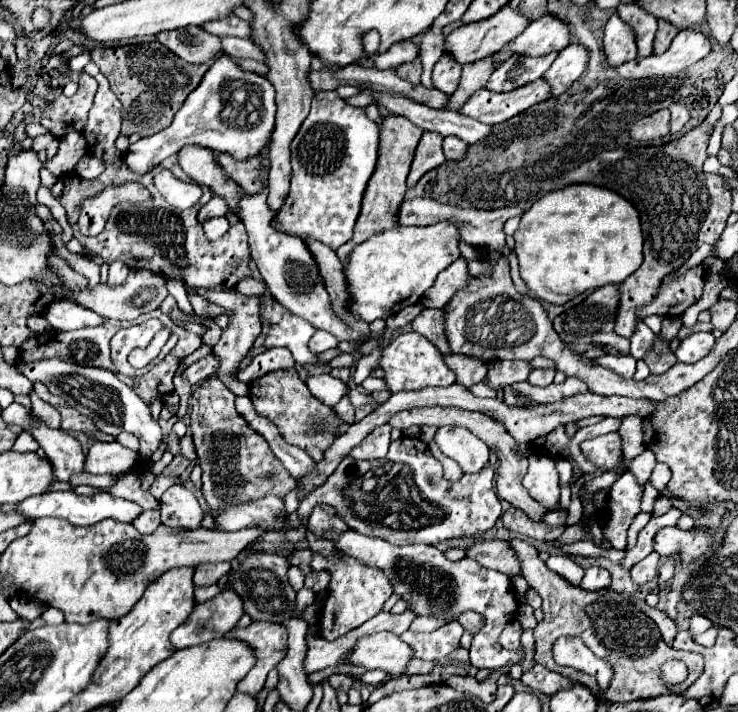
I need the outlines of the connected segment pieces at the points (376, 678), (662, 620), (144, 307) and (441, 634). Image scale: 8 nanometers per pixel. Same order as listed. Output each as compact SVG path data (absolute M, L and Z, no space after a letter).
M369 670L366 673L364 673L361 676L356 676L352 673L349 673L348 675L353 676L356 680L359 680L365 684L373 684L377 685L382 683L386 677L391 677L390 674L387 672L384 672L382 670Z
M628 596L630 598L630 602L634 604L634 606L638 606L648 618L652 618L654 622L656 622L656 626L658 626L658 630L660 630L660 634L662 634L662 638L664 638L664 642L670 646L672 644L672 640L674 640L674 636L676 636L676 624L664 614L664 612L660 612L658 608L650 608L644 600L636 600L634 596Z
M132 270L128 280L116 288L108 288L106 284L98 284L92 292L90 290L82 290L82 292L74 292L72 294L74 300L88 308L94 310L96 314L104 316L104 318L114 318L114 320L136 320L142 314L148 314L156 308L160 308L160 304L164 302L164 298L168 296L166 290L166 280L154 272L148 270Z
M448 622L430 634L424 632L404 632L402 640L414 648L414 656L430 662L442 662L458 644L460 644L462 628L460 624Z

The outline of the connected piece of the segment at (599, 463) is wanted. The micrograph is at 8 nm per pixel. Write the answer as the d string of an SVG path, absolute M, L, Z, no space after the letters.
M616 432L604 434L594 440L586 440L580 444L584 456L596 464L596 468L606 466L606 470L612 470L622 460L622 446L620 436Z

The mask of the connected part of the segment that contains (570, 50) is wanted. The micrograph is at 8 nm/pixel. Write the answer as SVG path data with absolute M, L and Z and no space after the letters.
M570 44L564 48L550 70L542 76L552 84L552 96L558 96L560 92L566 92L574 80L582 76L582 72L588 66L588 50L582 44Z

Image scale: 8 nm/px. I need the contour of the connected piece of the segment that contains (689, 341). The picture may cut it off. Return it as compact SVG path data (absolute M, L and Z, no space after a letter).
M694 332L692 336L688 336L686 340L680 342L678 350L674 352L678 362L684 364L694 364L698 360L702 360L704 356L710 354L710 350L714 348L716 338L712 332Z

